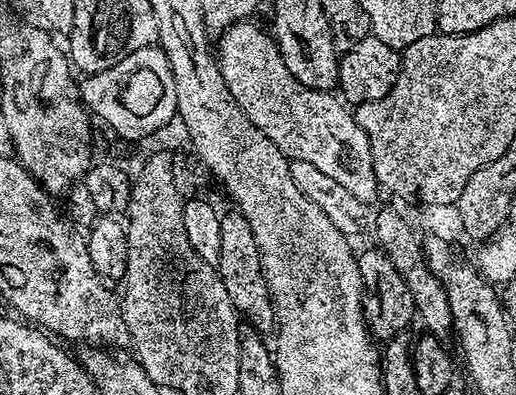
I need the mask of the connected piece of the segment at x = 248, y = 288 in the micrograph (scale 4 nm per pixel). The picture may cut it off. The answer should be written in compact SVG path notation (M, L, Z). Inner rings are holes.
M231 210L222 216L220 232L220 258L216 267L234 307L245 319L247 316L254 323L251 325L257 331L269 333L269 328L271 331L275 327L276 313L274 301L270 299L270 288L266 285L266 274L262 269L262 254L258 249L256 234L252 232L248 218L237 210Z

